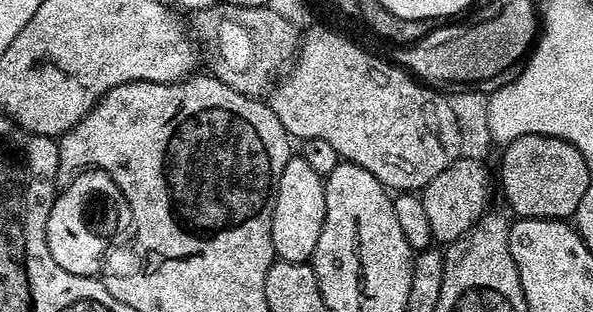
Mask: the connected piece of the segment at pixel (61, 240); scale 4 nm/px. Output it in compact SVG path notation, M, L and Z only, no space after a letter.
M80 170L74 180L56 193L47 221L49 253L57 264L61 264L61 268L65 268L65 272L93 278L103 270L103 257L109 249L107 234L118 239L126 235L132 226L129 204L113 179L104 170Z

